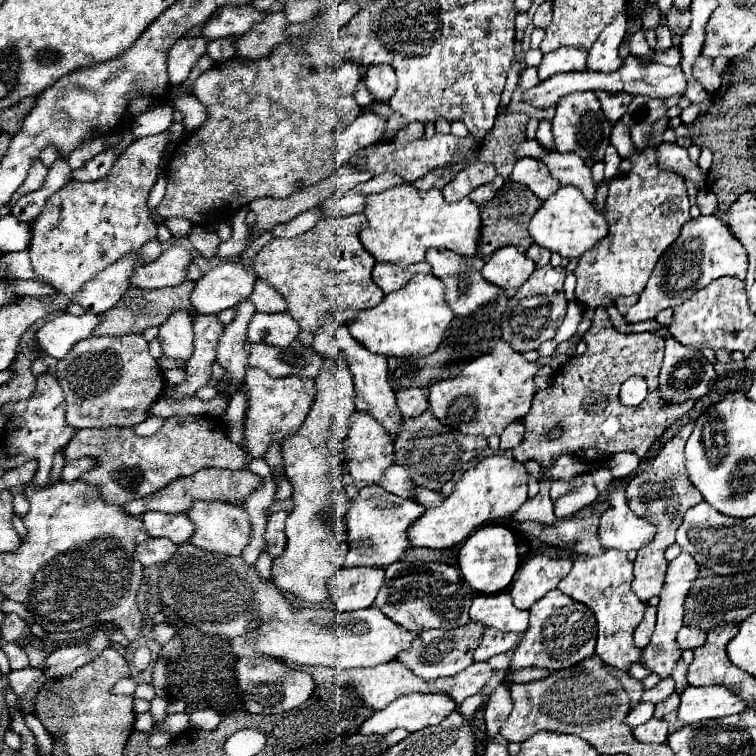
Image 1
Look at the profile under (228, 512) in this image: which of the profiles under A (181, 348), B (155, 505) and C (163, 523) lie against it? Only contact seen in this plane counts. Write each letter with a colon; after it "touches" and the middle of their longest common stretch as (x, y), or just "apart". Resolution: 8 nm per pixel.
A: apart
B: touches (213, 502)
C: touches (193, 525)

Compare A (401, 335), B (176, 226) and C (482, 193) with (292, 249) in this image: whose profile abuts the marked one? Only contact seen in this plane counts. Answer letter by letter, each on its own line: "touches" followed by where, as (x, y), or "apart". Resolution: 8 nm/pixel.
A: touches (373, 307)
B: apart
C: apart

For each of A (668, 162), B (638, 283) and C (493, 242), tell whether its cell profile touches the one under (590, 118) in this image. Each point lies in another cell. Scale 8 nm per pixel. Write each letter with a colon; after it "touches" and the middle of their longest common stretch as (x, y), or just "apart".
A: apart
B: touches (609, 135)
C: apart

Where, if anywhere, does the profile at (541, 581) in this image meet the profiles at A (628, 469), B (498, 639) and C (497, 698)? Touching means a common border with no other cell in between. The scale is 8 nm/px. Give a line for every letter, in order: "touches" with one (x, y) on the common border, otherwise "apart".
A: apart
B: apart
C: apart

